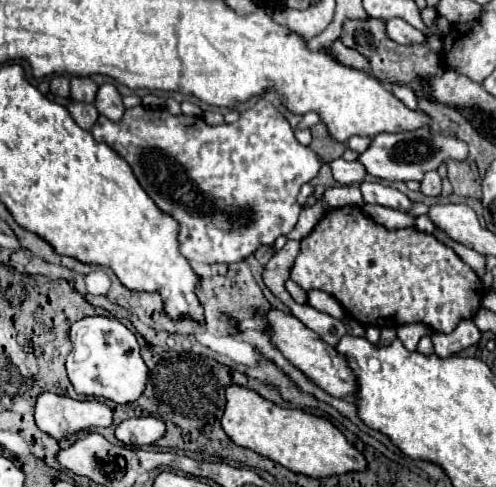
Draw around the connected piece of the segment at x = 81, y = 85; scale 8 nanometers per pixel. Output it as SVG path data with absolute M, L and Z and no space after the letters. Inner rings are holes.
M73 77L71 79L71 97L75 101L93 103L97 95L97 85L89 77Z

